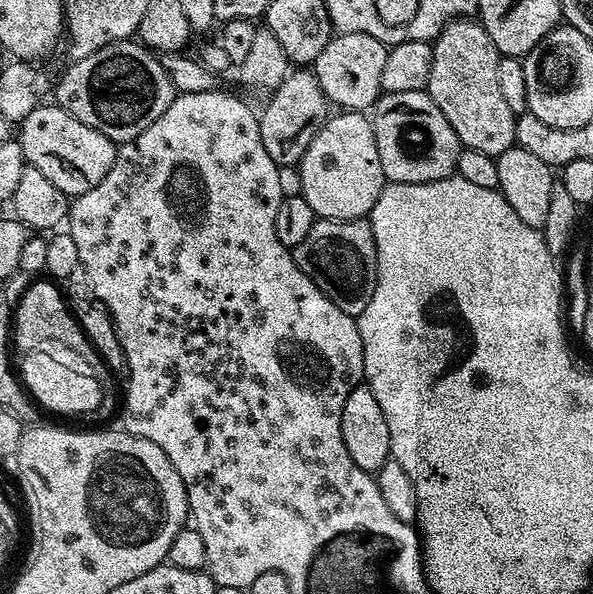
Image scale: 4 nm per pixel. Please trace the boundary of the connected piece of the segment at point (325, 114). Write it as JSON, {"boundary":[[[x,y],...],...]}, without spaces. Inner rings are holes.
{"boundary":[[[304,67],[289,72],[288,77],[272,90],[265,101],[268,102],[264,110],[258,113],[262,147],[266,147],[266,152],[276,165],[299,166],[300,160],[306,155],[306,147],[310,147],[314,135],[330,116],[330,102],[320,89],[315,72]]]}

